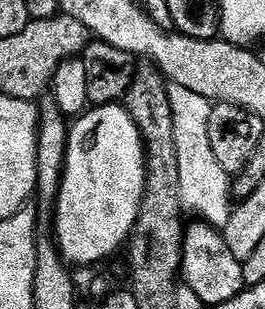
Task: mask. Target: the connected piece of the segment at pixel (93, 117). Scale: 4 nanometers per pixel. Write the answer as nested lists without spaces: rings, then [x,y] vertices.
[[[123,104],[114,105],[98,105],[89,108],[88,112],[75,118],[71,122],[70,128],[66,133],[66,148],[64,150],[64,174],[60,180],[60,187],[56,195],[56,203],[54,212],[56,212],[56,238],[54,244],[61,257],[69,266],[76,265],[96,265],[99,261],[104,261],[107,257],[112,257],[116,252],[123,250],[129,244],[132,236],[132,229],[136,225],[138,219],[138,211],[142,207],[142,199],[144,198],[144,188],[148,186],[148,158],[144,155],[144,140],[138,131],[138,127],[134,123],[134,119],[130,119],[127,109]]]

